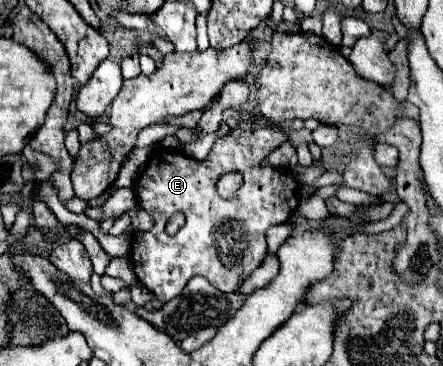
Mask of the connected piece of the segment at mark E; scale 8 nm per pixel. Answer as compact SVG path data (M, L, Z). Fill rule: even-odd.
M236 126L230 134L214 142L202 162L164 148L150 156L144 174L136 182L136 194L140 206L154 218L154 228L136 234L130 260L138 280L146 284L160 302L176 298L196 274L208 278L210 284L222 292L236 292L242 280L262 264L266 254L266 230L284 224L298 206L300 186L292 172L260 164L260 160L284 140L286 134L280 130L248 130ZM230 170L238 170L244 176L244 184L234 200L222 200L216 194L216 180ZM176 212L186 216L186 224L178 234L168 236L164 224Z

